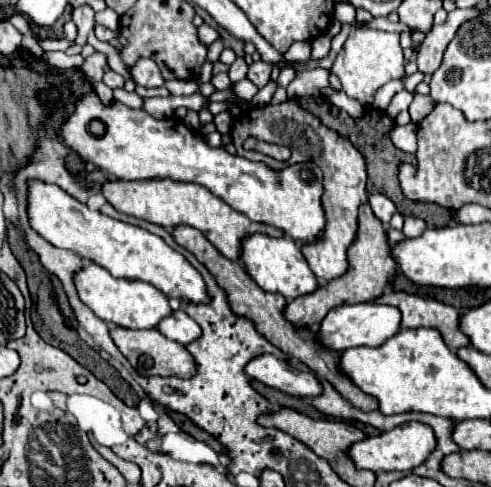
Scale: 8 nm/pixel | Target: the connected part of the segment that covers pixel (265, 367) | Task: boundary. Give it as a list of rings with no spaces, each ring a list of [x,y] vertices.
[[[263,353],[261,357],[253,357],[249,365],[243,367],[243,371],[247,377],[257,379],[289,395],[315,397],[321,393],[319,379],[315,375],[291,367],[283,357],[273,353]]]

